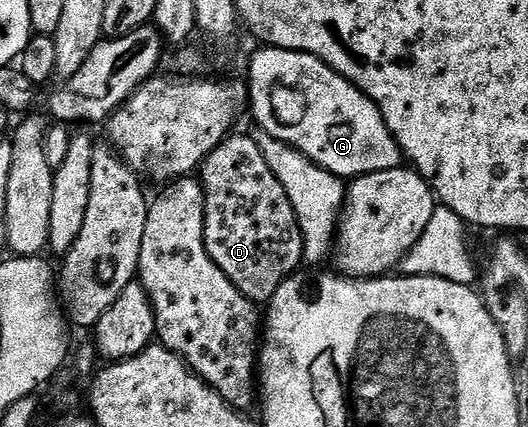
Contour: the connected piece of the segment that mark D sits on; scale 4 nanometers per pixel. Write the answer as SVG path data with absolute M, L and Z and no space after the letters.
M230 134L201 164L199 179L205 195L203 238L207 254L247 299L268 302L275 290L302 267L305 243L287 190L271 174L263 150L252 135Z

